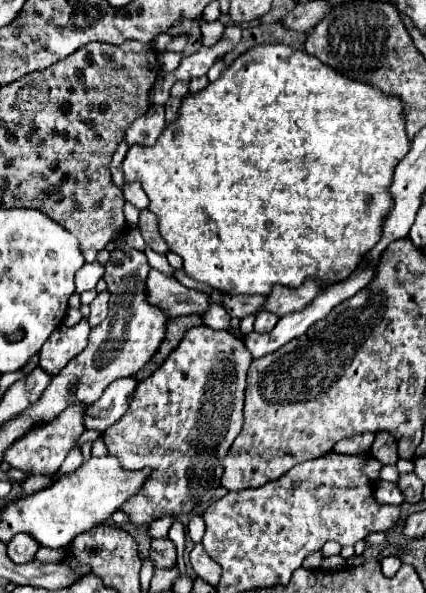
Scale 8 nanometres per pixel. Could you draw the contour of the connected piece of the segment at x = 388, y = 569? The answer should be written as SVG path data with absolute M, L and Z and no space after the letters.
M387 556L387 558L383 558L383 560L381 560L383 574L385 574L385 576L395 576L397 570L401 568L401 564L403 564L403 562L401 562L397 556Z

